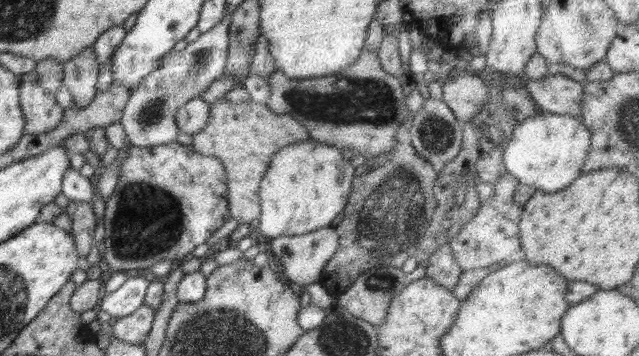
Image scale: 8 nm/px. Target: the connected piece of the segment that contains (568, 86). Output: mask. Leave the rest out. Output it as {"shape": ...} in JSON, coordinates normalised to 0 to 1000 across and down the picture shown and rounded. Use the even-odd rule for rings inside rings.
{"shape":[[[865,197],[853,219],[823,239],[845,315],[909,329],[914,236]]]}

